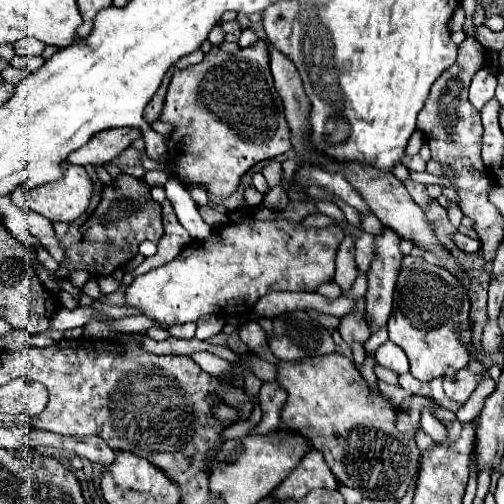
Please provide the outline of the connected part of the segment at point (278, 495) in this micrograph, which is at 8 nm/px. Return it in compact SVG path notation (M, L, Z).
M310 449L296 465L296 469L272 491L272 497L278 501L300 501L304 499L304 495L320 487L336 489L338 483L334 481L334 475L324 461L324 455L316 449Z

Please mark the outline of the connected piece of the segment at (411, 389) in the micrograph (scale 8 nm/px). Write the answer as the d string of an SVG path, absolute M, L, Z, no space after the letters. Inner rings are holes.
M410 373L400 375L400 385L402 385L408 393L414 393L414 395L418 395L420 389L422 389L422 383L420 383L418 379L414 379Z

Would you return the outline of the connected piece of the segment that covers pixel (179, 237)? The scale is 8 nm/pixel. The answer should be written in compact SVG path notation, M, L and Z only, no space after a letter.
M170 201L162 203L162 223L164 223L164 237L158 241L158 253L152 257L146 257L144 263L132 271L134 277L144 275L150 269L156 269L156 267L172 261L192 241L188 231L178 223Z

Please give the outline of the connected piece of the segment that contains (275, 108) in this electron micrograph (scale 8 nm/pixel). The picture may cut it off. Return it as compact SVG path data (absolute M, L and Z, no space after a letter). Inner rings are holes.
M256 41L238 53L212 47L202 63L176 69L160 121L174 127L166 139L168 151L164 155L172 177L186 185L204 187L208 197L218 201L238 189L242 175L252 165L292 149L284 105L274 89L264 41Z

